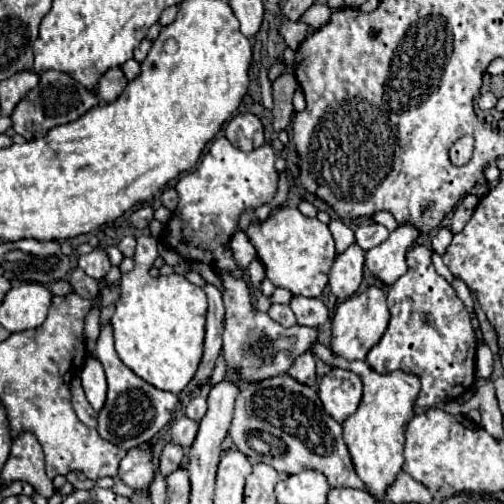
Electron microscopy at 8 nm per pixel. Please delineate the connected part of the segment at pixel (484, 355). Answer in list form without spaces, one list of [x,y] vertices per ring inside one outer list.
[[[485,343],[479,344],[476,355],[476,378],[487,379],[491,376],[493,357],[493,353]]]

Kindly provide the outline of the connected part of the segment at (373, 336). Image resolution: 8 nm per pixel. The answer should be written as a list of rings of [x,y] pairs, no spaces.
[[[367,287],[361,293],[355,293],[353,297],[345,299],[333,313],[333,321],[331,321],[331,349],[335,355],[341,355],[349,361],[353,359],[365,359],[369,349],[383,337],[383,333],[387,331],[387,323],[389,323],[389,307],[387,307],[387,299],[385,299],[385,291],[381,287]]]

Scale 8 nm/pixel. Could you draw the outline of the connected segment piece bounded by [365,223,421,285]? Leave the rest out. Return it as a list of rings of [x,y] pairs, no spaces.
[[[401,223],[381,245],[365,253],[367,269],[385,285],[391,285],[407,271],[405,253],[419,235],[419,227],[415,227],[413,223]]]

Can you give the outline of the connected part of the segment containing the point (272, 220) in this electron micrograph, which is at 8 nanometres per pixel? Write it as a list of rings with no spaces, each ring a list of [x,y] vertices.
[[[277,209],[261,225],[249,225],[249,241],[257,249],[257,257],[267,271],[267,279],[275,287],[289,289],[293,295],[319,297],[327,285],[327,273],[335,261],[335,243],[327,225],[319,219],[305,217],[299,209]]]

